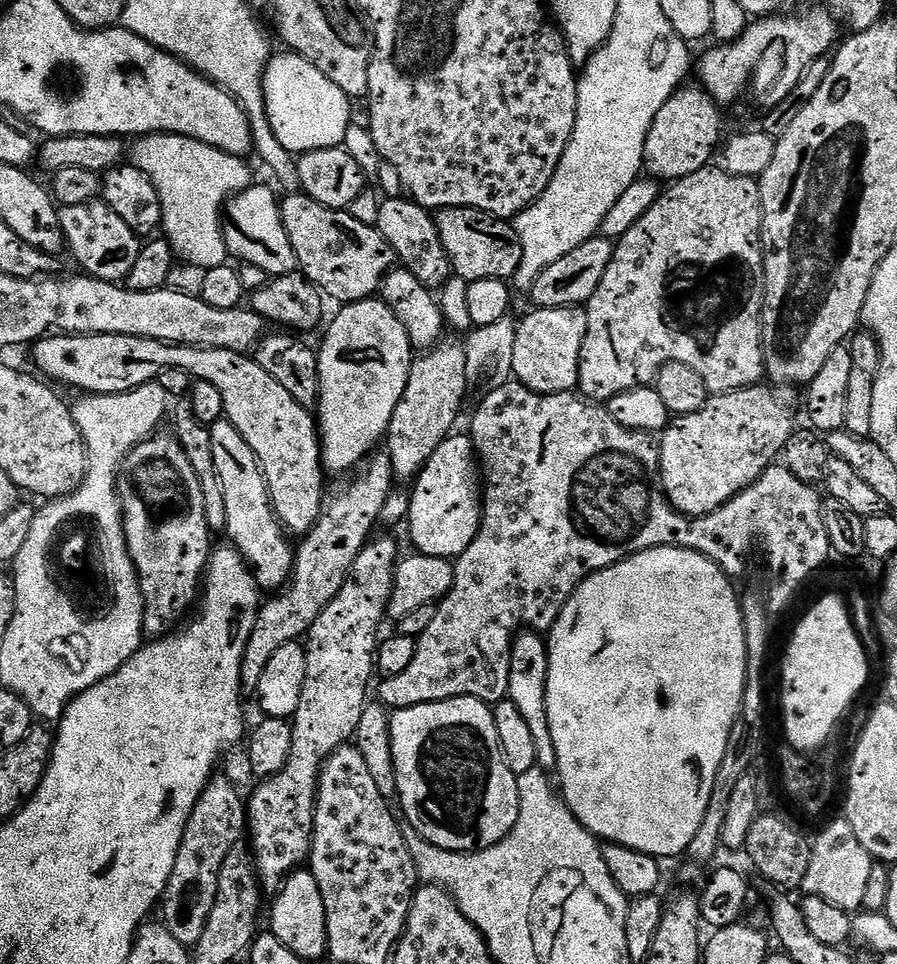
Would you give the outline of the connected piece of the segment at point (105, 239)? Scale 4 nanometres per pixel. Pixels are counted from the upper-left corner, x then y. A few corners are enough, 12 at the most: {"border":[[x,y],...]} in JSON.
{"border":[[103,199],[59,209],[89,276],[127,281],[142,247]]}

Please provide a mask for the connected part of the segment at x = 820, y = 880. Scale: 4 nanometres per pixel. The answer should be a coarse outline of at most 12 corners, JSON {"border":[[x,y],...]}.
{"border":[[836,820],[815,837],[803,891],[864,908],[872,855]]}

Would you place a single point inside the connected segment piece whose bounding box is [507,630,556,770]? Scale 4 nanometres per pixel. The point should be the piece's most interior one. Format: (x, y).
(530, 665)

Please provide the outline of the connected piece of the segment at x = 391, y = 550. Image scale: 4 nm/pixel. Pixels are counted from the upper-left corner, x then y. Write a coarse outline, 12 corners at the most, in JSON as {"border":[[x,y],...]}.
{"border":[[369,540],[308,631],[290,762],[246,804],[265,889],[309,859],[355,737],[398,563]]}

